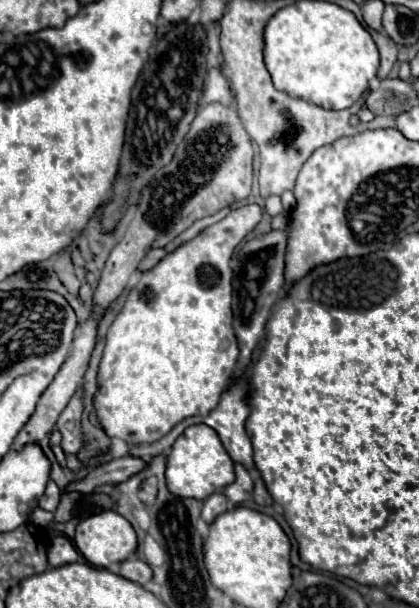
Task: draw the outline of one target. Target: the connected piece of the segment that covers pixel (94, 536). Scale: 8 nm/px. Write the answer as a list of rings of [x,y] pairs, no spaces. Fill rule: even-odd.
[[[114,509],[96,513],[96,515],[80,521],[76,527],[74,543],[76,543],[76,549],[84,555],[84,559],[90,565],[102,567],[102,569],[112,569],[112,567],[120,565],[128,555],[132,555],[136,551],[136,545],[138,545],[132,525]]]

